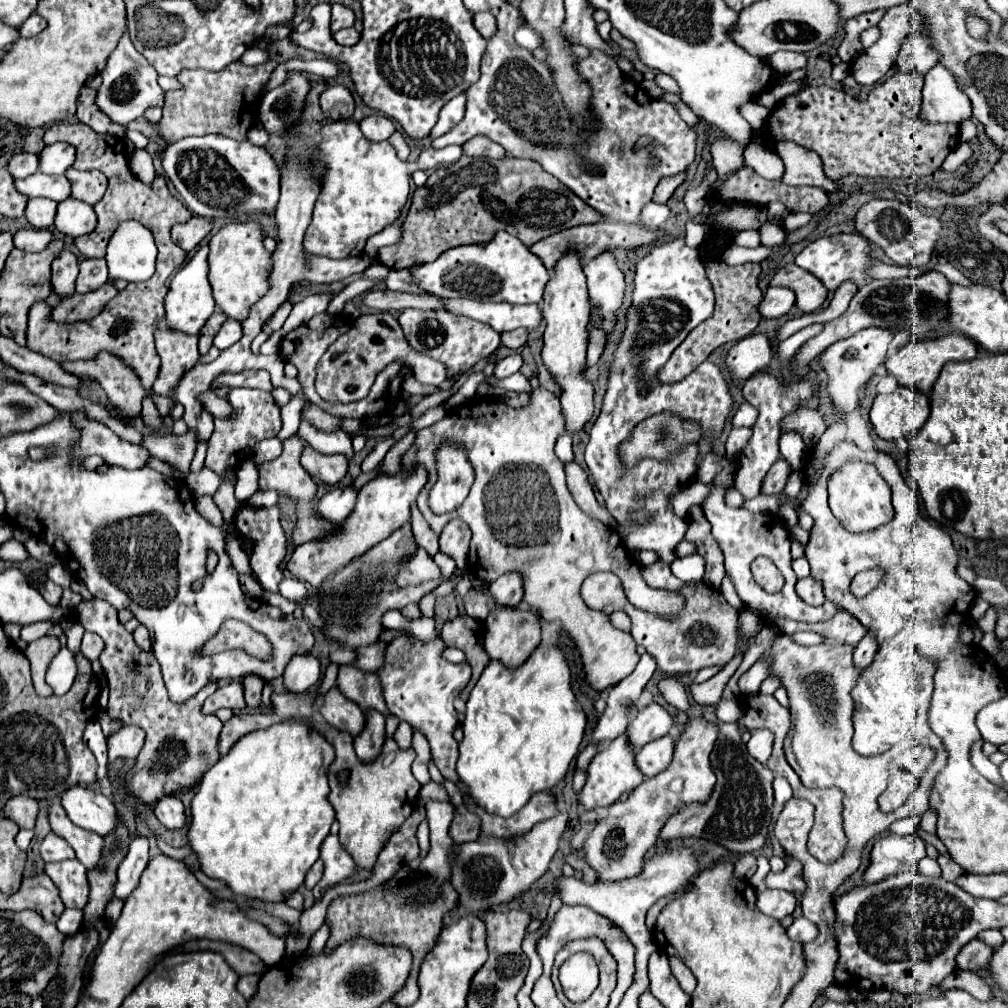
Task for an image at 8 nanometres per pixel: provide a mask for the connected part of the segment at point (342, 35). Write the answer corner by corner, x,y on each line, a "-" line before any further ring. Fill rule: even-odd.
342,28
342,30
338,30
334,34
334,40
338,44
342,44
342,46
352,46
352,44
356,44
360,40
360,34
356,32
356,28

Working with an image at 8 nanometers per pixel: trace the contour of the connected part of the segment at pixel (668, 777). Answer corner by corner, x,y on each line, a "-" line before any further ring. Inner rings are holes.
690,718
674,744
670,766
658,776
644,780
626,802
608,806
608,816
602,818
588,840
584,854
588,864
600,874
600,880
622,880
640,872
644,854
654,846
664,822
688,804
706,804
716,784
716,774
710,764
710,752
718,738
718,726
706,718

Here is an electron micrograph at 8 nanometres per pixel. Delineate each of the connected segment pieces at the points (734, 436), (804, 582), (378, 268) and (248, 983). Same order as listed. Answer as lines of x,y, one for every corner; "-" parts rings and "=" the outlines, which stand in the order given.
736,428
736,430
732,430
728,440
726,440
726,456
728,458
736,458
736,454
748,442
748,436
750,436
750,428
=
812,576
800,578
800,580
796,582
796,592
798,592
798,596
800,596
806,604
810,604
810,606
820,606
820,604
826,602
820,584
816,584
816,580
812,580
=
377,262
375,265
370,266
368,269
364,271
364,276
371,280
375,280
376,284
385,282
390,268
387,266
381,265
381,263
=
242,976
242,978
238,980
236,988
238,988
238,992
240,992
246,1000
250,1000
250,998
258,992
258,980
254,980
254,976

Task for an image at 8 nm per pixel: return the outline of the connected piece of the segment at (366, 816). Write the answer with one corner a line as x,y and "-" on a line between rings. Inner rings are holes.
312,722
310,728
314,728
318,734
322,734
334,746
334,752
336,752
336,760
328,768
328,782
330,782
328,800
336,810
336,820
340,822
340,844
344,844
344,848
348,852
352,852
352,856
354,856
356,864
360,864
360,868
372,868
380,850
388,842
390,834
402,826
402,822
414,810
414,804
416,804
414,800
418,800
420,784
410,772
410,764
414,762
416,752
412,748
400,750
396,740
386,736
380,756
372,762
362,762
354,754
354,746
352,746
354,738
348,732
330,728
324,722
-
388,752
394,752
396,758
392,764
384,766
382,758
-
344,768
350,770
350,780
348,780
348,786
342,790
336,782
336,774

